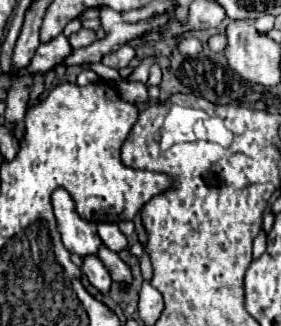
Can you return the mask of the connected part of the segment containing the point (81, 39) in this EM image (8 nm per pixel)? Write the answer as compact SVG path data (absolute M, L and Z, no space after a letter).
M83 28L69 36L69 44L73 48L85 48L87 44L93 44L93 42L95 42L95 30L89 30L89 28Z

